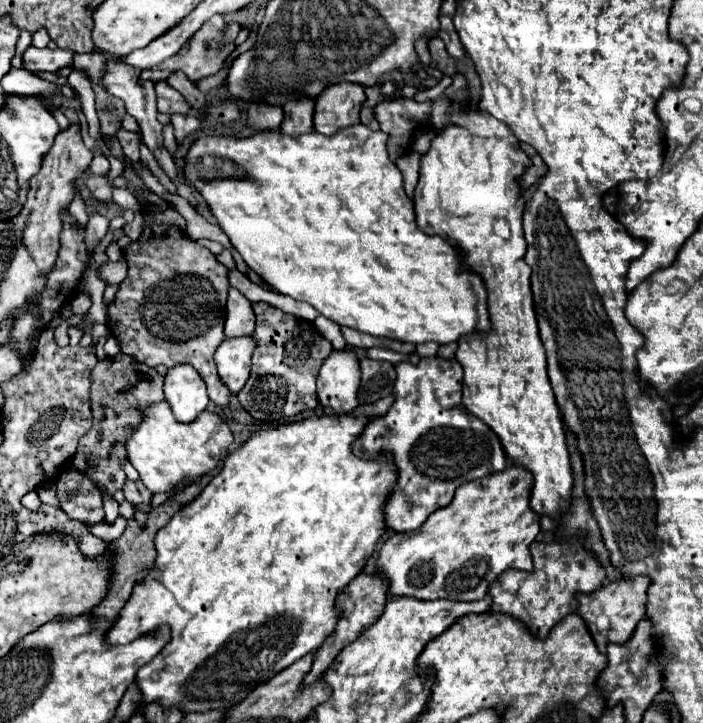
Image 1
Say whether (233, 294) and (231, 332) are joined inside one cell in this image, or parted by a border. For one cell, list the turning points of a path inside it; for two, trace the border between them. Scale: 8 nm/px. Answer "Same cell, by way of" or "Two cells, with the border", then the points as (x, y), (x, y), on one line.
Same cell, by way of (239, 313)

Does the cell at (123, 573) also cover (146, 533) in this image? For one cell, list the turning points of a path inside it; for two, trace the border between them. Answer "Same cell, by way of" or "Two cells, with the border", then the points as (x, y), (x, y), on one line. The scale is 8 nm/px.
Same cell, by way of (133, 553)

